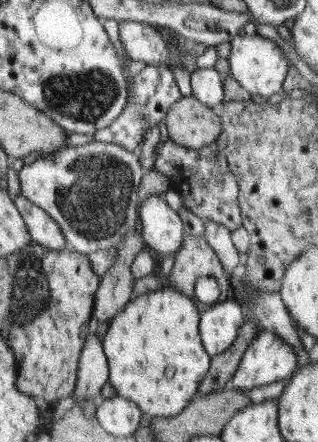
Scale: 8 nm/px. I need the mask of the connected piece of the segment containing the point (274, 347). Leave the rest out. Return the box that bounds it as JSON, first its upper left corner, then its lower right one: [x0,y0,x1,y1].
[227,329,296,392]

